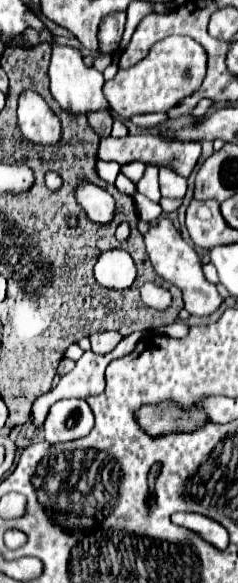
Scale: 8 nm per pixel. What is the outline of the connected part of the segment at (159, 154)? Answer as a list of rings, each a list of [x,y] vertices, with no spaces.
[[[143,134],[143,136],[125,136],[125,138],[101,138],[99,140],[99,160],[107,162],[117,162],[117,164],[129,164],[133,160],[139,160],[143,164],[153,164],[153,166],[167,166],[181,174],[183,178],[189,178],[193,172],[197,158],[201,156],[201,144],[199,142],[177,142],[177,140],[167,140],[157,134]]]

